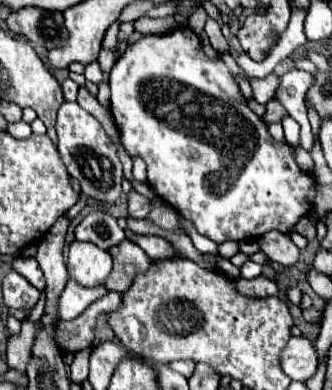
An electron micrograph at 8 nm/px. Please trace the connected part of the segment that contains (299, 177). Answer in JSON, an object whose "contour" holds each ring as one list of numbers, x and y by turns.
{"contour":[[176,28,174,32,168,32,168,34,162,34,162,36,144,36,138,42,134,42,132,46,128,46,126,52,116,60,116,64,110,70,110,90,112,90,110,112,114,116,114,122,118,126,118,132,120,132,120,138,122,138,122,144,124,144,126,152,132,158,142,158,146,162,146,166,148,166,148,184,152,186,156,196,160,196,176,212,180,212,186,220,190,220,202,236,222,244,226,240,242,242,242,240,250,240,250,238,260,238,262,234,266,234,266,230,268,232,278,230,282,234,290,234,286,230,296,230,298,220,304,218,310,212,310,206,314,208,314,196,316,196,316,180,314,180,314,176,300,170,300,166,296,162,296,154,294,154,290,144,276,142,270,136,268,126,264,126,262,118,248,108,248,102,242,96,240,86,238,86,234,74,224,64,224,60,206,56,202,52,202,44,200,44,198,36,190,28]]}

